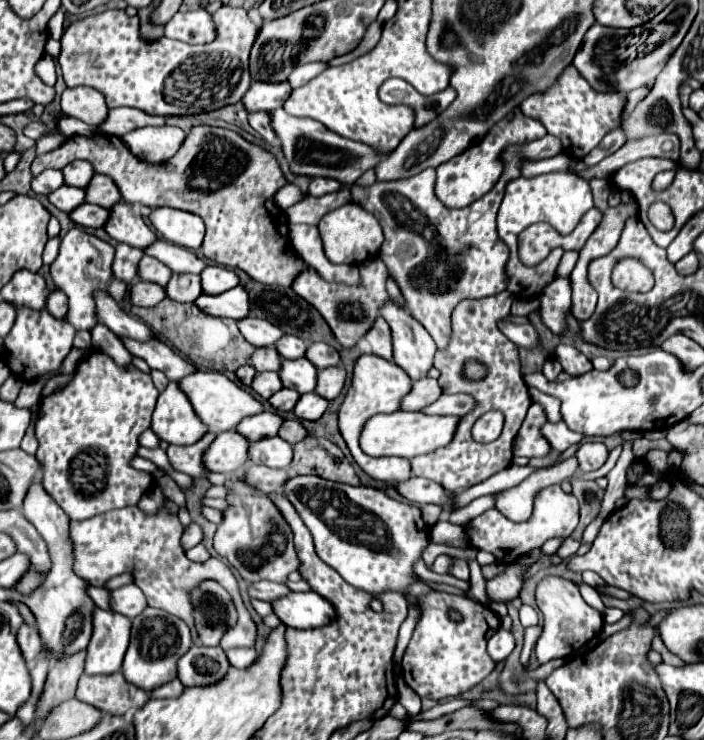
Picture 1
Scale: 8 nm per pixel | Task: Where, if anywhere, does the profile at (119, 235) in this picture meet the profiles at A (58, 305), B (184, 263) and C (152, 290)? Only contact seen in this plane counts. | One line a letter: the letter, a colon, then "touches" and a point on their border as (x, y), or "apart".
A: apart
B: touches (152, 243)
C: apart

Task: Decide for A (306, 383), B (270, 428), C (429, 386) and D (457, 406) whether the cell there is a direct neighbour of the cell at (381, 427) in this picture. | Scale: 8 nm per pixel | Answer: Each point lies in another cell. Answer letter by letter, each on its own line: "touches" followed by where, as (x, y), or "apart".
A: apart
B: apart
C: touches (410, 410)
D: touches (440, 415)

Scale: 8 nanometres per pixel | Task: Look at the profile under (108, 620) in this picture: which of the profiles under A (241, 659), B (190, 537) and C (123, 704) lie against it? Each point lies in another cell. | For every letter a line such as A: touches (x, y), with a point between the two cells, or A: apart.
A: apart
B: apart
C: touches (102, 675)

